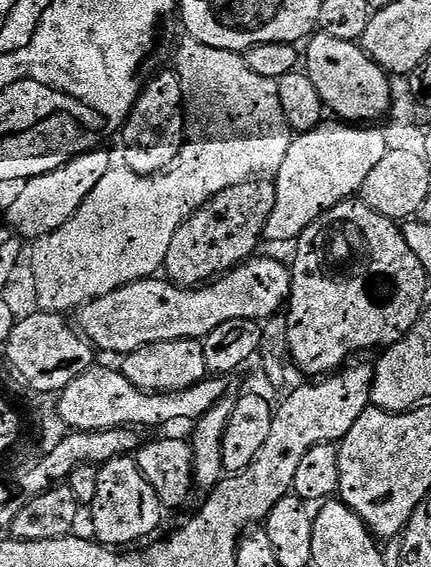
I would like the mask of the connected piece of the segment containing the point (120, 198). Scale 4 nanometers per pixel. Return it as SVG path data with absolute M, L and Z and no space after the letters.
M191 38L185 41L176 52L174 71L180 77L180 85L186 93L187 115L196 120L213 120L216 124L237 124L244 128L248 136L216 136L213 140L200 140L204 136L203 130L196 128L192 132L191 129L191 139L181 148L180 157L159 176L140 176L123 166L112 167L106 178L102 178L102 182L90 190L86 202L78 206L74 218L70 218L66 226L40 237L31 245L32 288L36 291L35 307L39 311L68 314L71 308L79 310L92 300L132 284L135 280L155 277L163 269L166 250L170 250L174 234L193 212L214 198L214 194L241 184L243 180L261 174L274 174L282 166L282 158L286 158L286 150L290 150L293 137L278 102L276 81L262 78L262 74L254 74L254 70L246 66L241 53L218 50Z

